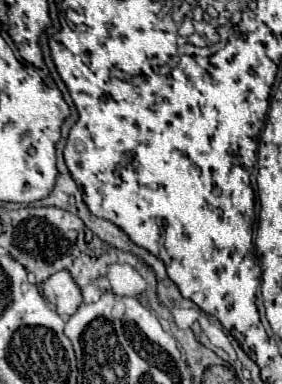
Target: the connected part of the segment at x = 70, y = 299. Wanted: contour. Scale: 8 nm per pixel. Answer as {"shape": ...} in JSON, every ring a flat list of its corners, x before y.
{"shape":[[56,271,44,281,44,297,60,315,74,315,74,311,82,305,80,287,74,283,68,271]]}

